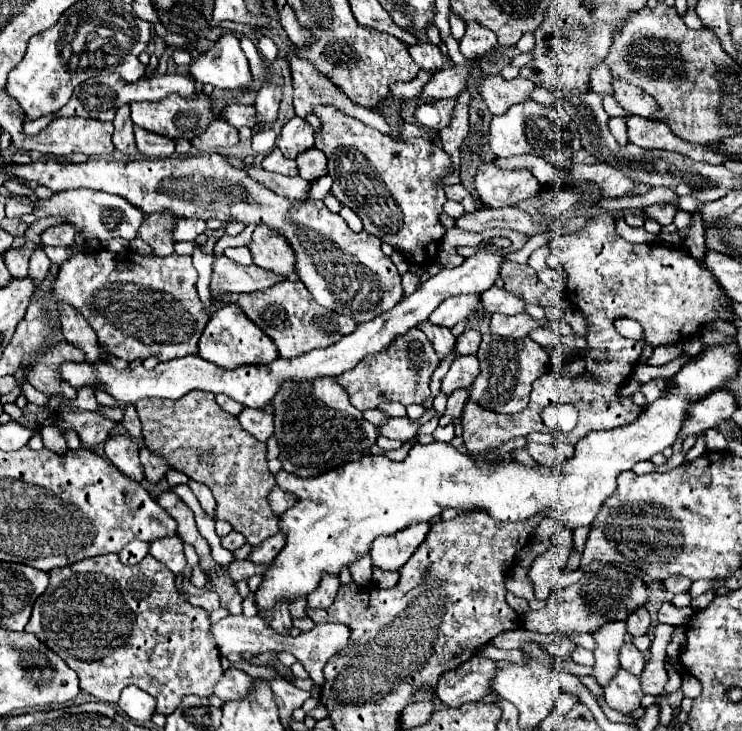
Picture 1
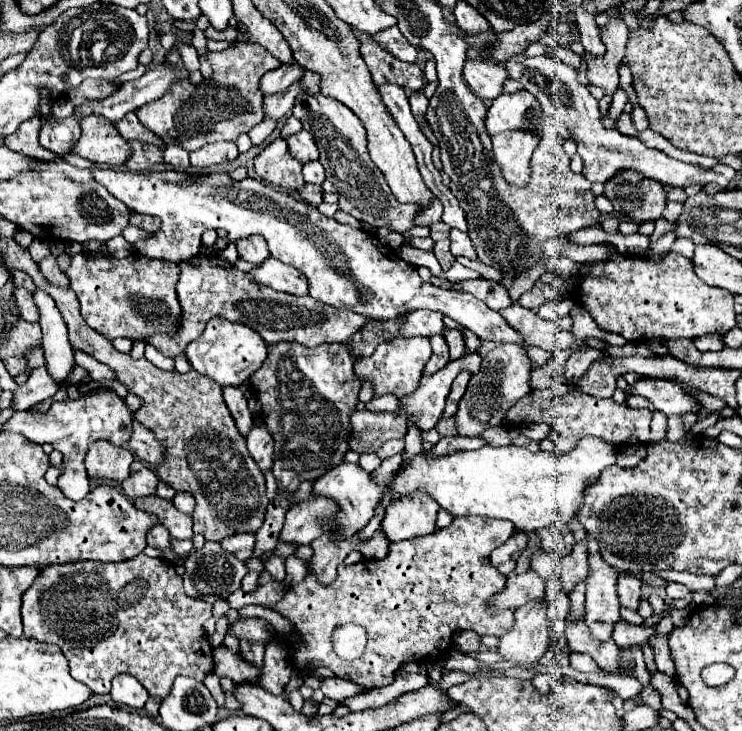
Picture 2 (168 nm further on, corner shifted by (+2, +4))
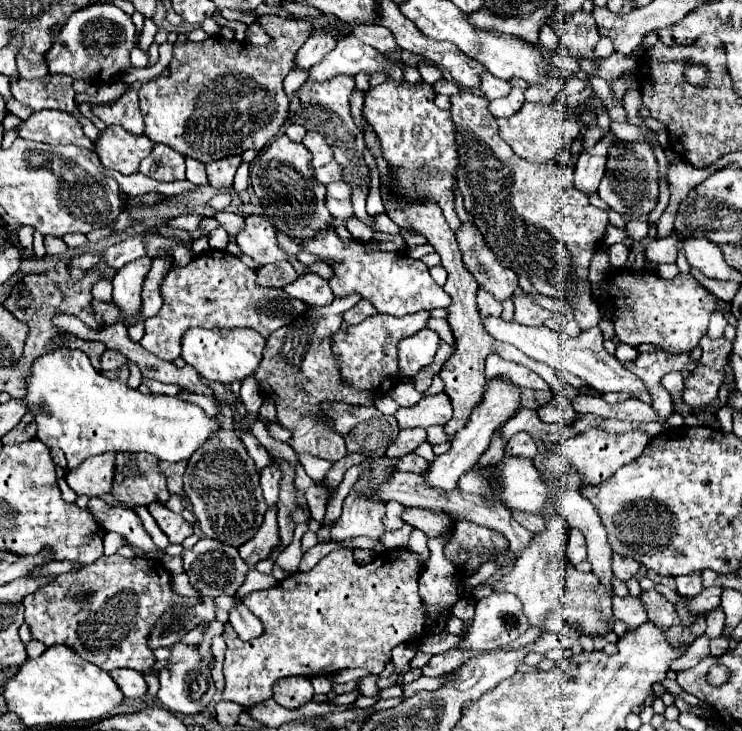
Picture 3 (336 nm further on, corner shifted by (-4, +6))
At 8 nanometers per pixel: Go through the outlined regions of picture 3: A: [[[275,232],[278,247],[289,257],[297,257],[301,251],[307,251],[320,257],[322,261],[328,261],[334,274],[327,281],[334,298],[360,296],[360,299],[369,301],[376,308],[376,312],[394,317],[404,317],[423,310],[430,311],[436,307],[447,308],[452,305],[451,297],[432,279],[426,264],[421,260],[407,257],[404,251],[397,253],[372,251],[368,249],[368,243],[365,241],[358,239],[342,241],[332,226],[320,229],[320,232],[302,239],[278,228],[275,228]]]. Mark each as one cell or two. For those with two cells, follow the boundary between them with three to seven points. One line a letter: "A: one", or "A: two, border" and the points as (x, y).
A: one

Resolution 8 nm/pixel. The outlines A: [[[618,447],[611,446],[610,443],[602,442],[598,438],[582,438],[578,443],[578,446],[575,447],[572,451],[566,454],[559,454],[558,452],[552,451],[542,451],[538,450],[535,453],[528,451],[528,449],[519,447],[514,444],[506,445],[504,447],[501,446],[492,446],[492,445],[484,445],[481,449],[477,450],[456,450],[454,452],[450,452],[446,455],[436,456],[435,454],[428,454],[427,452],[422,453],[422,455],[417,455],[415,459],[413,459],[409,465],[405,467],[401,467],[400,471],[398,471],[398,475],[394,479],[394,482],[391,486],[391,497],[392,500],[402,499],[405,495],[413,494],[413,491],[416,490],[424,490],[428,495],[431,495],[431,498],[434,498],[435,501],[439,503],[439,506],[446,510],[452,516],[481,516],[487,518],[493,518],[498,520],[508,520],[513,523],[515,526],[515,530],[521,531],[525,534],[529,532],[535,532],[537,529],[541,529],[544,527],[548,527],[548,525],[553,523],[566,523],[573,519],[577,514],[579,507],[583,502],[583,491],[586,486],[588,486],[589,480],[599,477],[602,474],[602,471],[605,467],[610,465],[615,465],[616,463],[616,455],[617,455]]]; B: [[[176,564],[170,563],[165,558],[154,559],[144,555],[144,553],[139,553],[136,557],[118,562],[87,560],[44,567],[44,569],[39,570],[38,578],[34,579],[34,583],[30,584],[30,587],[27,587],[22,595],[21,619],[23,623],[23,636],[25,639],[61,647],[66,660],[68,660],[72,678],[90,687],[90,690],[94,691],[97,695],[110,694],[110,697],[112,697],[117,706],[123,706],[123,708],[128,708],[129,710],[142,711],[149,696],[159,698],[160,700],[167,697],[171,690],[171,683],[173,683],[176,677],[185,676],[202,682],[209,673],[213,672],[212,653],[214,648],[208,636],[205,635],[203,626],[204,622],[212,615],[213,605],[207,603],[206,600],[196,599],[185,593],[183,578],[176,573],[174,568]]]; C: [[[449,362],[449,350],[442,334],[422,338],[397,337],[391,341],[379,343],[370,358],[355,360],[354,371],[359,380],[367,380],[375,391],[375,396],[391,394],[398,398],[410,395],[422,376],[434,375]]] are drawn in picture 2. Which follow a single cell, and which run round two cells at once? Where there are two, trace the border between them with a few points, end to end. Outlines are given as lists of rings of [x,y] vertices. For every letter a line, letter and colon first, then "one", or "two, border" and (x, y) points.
A: one
B: two, border (109, 693), (111, 679), (116, 674), (126, 673), (131, 674), (149, 695)
C: two, border (429, 338), (431, 353), (421, 369), (422, 375)

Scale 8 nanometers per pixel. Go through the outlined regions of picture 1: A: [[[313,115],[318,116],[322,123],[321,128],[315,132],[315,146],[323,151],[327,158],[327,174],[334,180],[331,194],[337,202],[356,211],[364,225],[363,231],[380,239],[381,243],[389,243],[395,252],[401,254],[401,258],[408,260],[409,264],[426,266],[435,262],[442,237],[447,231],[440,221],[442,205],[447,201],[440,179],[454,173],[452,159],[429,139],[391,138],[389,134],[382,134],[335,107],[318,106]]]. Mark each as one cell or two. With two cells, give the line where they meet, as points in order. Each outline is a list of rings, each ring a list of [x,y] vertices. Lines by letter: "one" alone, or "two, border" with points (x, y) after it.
A: one

